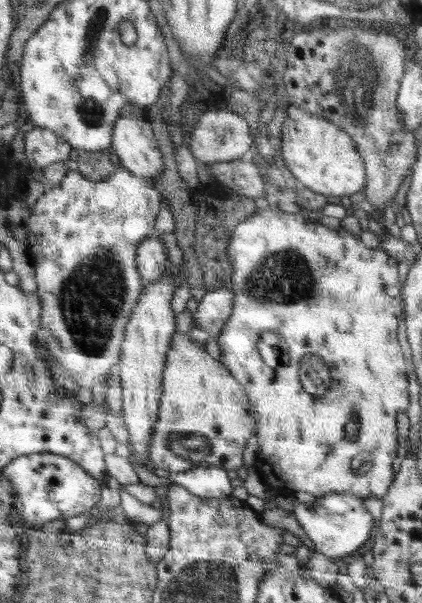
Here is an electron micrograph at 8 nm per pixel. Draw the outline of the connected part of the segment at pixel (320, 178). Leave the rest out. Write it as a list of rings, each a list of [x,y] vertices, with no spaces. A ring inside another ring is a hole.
[[[289,104],[285,110],[287,117],[281,129],[281,155],[299,186],[338,197],[364,189],[364,163],[353,138],[337,124],[306,113],[294,104]]]

